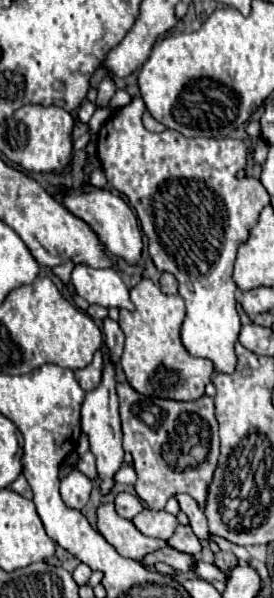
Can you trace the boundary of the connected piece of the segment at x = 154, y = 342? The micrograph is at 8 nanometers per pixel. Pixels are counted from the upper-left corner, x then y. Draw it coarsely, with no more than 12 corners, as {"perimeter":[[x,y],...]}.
{"perimeter":[[150,279],[120,311],[122,369],[142,395],[194,401],[214,365],[180,341],[184,299]]}

